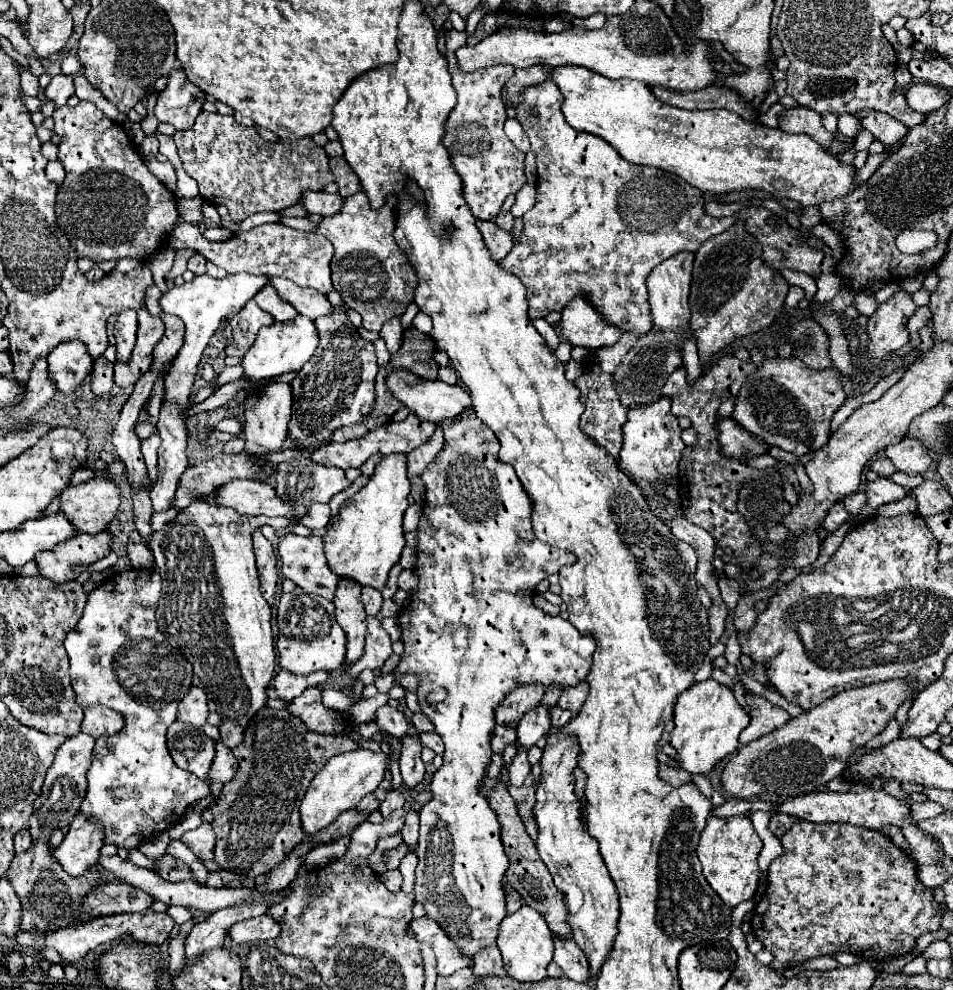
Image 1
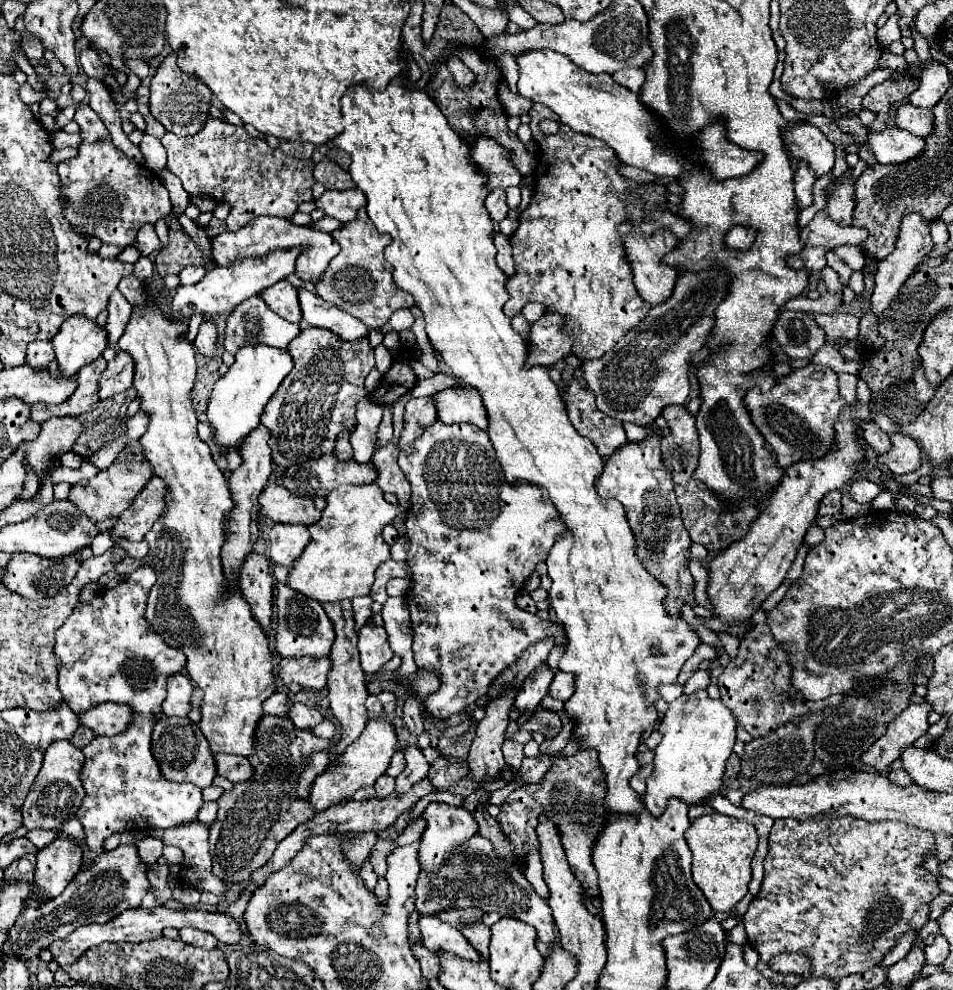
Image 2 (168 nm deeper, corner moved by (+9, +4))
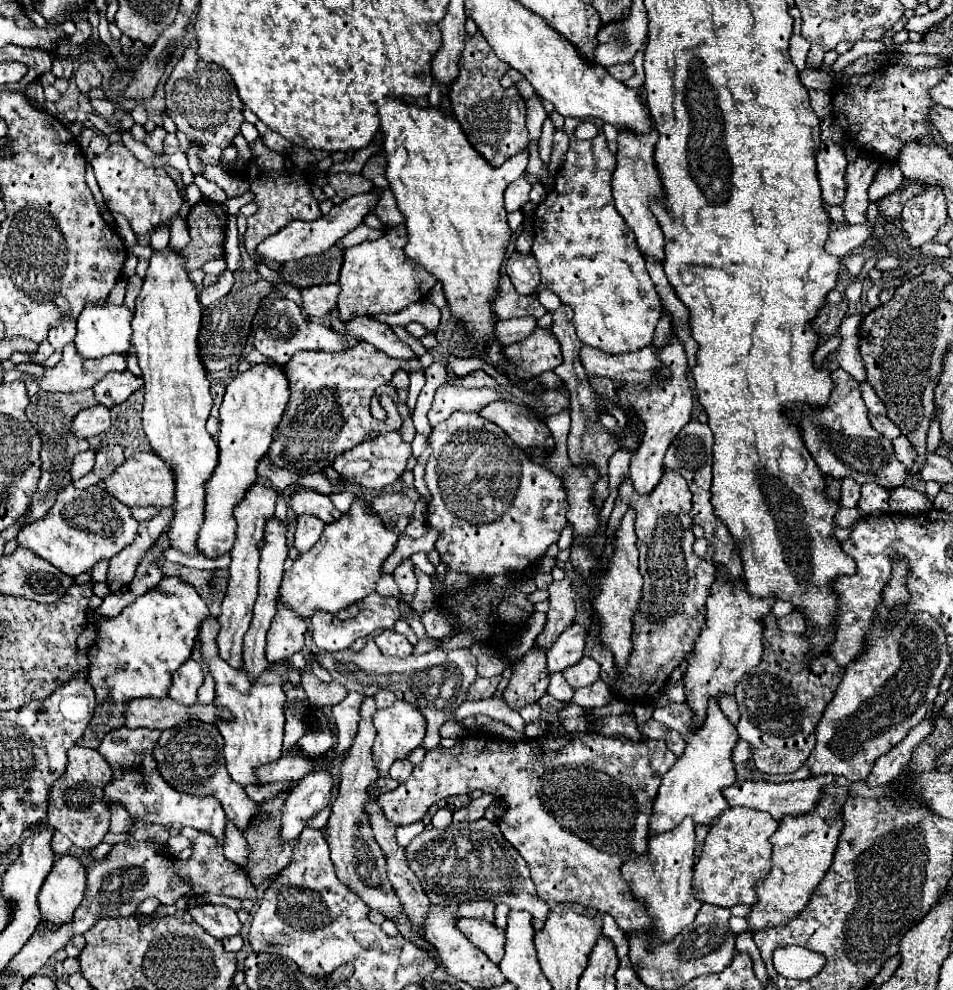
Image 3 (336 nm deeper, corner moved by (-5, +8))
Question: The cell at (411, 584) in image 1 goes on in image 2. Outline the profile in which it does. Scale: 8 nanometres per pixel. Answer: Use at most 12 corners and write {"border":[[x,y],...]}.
{"border":[[393,578],[387,584],[389,596],[405,596],[409,582]]}

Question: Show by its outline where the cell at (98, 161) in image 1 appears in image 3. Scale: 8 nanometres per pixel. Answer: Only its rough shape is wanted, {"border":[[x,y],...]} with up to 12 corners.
{"border":[[121,142],[91,166],[107,208],[135,234],[171,224],[183,198]]}

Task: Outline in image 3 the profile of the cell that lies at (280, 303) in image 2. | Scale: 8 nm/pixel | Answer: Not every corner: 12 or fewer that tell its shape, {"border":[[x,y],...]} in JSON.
{"border":[[337,284],[301,288],[305,314],[325,316],[335,308]]}

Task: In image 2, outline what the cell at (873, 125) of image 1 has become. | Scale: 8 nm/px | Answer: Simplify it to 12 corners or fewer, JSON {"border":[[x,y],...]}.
{"border":[[893,126],[869,134],[879,164],[917,158],[925,140]]}

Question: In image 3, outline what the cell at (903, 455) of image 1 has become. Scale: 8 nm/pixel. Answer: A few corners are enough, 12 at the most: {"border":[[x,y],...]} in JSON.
{"border":[[869,416],[875,430],[895,440],[901,430],[885,416]]}

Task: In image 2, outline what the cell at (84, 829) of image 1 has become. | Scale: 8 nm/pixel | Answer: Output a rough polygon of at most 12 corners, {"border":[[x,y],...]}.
{"border":[[55,838],[37,852],[39,900],[57,898],[81,868],[81,846]]}

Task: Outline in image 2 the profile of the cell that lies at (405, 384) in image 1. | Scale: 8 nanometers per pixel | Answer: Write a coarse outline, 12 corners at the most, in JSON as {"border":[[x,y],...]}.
{"border":[[473,388],[433,394],[445,424],[487,430],[481,394]]}

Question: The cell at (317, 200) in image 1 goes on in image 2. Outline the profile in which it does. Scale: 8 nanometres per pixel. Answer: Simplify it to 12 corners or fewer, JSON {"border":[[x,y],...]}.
{"border":[[359,188],[327,190],[317,208],[341,222],[355,220],[365,206]]}

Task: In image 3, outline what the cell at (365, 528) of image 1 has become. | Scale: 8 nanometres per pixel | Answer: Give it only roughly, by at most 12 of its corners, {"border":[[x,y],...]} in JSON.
{"border":[[367,498],[279,588],[301,618],[375,592],[397,532]]}

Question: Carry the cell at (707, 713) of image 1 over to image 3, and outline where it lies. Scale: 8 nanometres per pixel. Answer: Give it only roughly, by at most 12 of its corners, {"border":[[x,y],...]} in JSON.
{"border":[[709,700],[655,708],[687,748],[663,776],[651,834],[685,816],[709,826],[737,784],[735,724]]}

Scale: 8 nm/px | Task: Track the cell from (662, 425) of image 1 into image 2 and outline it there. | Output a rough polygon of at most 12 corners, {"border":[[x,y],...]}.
{"border":[[661,436],[605,460],[597,492],[625,506],[637,556],[679,616],[695,602]]}

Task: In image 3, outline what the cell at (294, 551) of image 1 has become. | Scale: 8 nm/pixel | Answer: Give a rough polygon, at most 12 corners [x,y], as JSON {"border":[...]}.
{"border":[[297,516],[295,548],[303,554],[319,540],[325,524]]}

